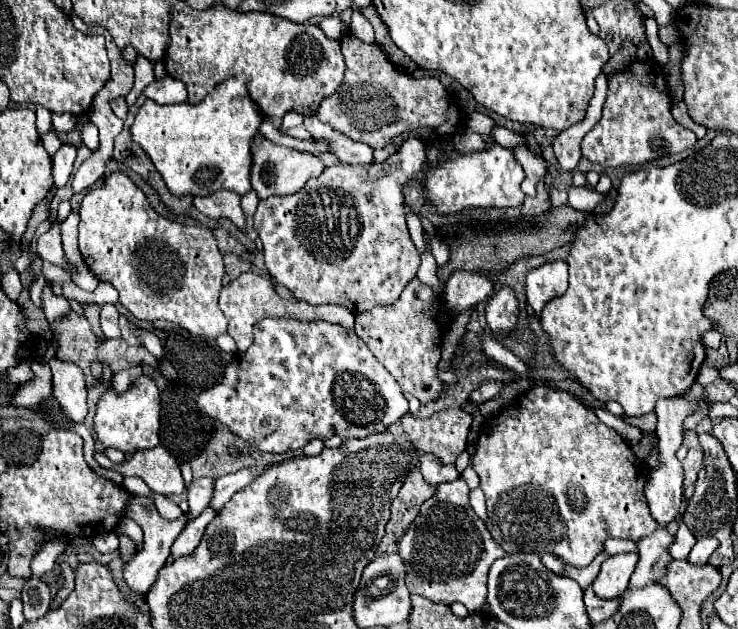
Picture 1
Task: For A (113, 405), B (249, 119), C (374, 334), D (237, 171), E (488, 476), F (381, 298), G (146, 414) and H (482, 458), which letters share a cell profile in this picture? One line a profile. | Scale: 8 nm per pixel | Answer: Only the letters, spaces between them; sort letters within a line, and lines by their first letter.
A G
B D
C
E H
F

